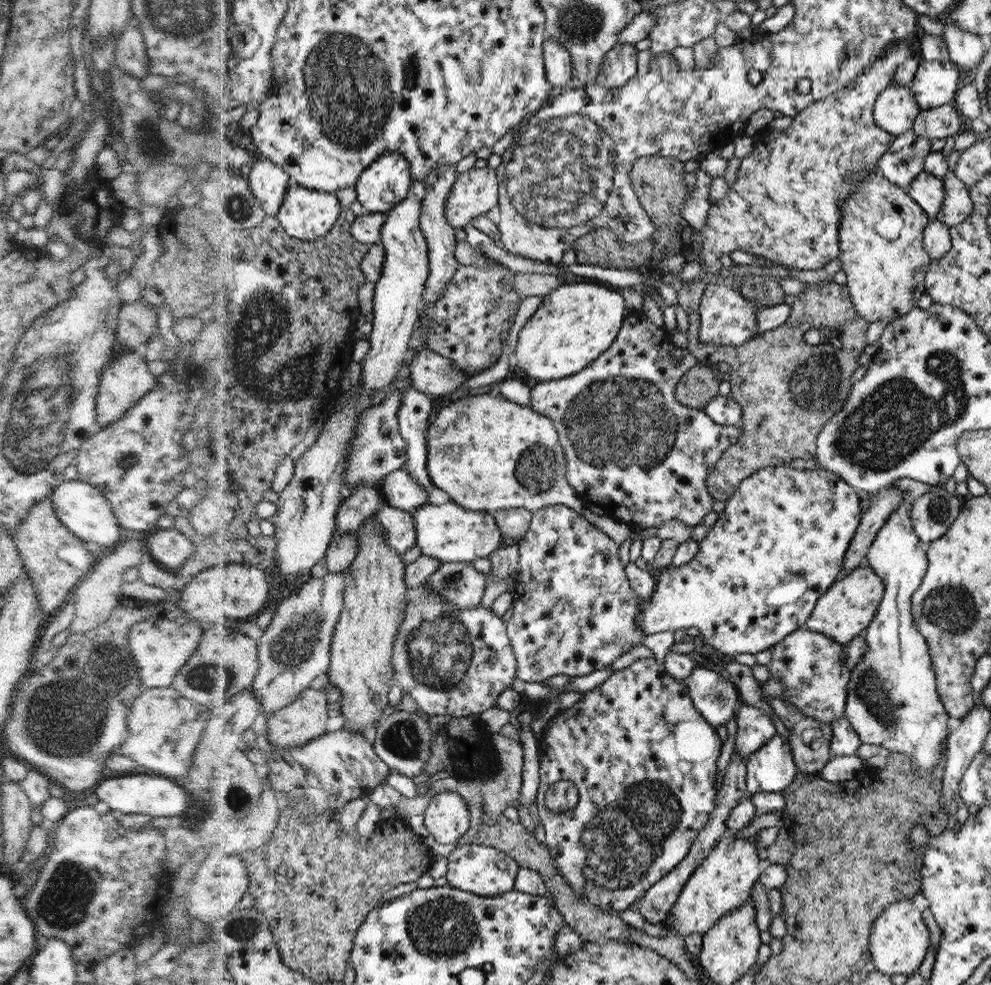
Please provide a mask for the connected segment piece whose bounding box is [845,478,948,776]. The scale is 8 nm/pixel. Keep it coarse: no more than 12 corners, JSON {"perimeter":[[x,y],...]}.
{"perimeter":[[908,496],[867,552],[886,584],[845,718],[862,743],[934,773],[948,736],[911,615],[927,551]]}

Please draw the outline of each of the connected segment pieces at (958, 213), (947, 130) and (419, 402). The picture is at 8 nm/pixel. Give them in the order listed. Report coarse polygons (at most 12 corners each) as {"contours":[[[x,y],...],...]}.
{"contours":[[[952,169],[943,210],[934,220],[951,228],[972,214],[970,188]],[[953,104],[920,110],[911,128],[932,142],[964,129]],[[416,387],[403,394],[400,428],[409,469],[432,492],[429,438],[434,400]]]}

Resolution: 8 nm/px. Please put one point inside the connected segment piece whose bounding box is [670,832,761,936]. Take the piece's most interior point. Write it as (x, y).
(721, 883)

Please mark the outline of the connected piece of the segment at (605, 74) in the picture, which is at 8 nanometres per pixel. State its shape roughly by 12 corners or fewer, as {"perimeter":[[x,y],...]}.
{"perimeter":[[616,44],[595,81],[620,88],[636,76],[635,44]]}

